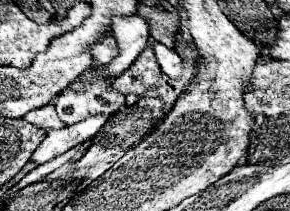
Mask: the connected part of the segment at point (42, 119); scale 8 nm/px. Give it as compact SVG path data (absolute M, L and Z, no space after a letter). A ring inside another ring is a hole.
M54 103L44 105L44 107L36 109L36 111L30 111L24 119L26 119L28 123L40 127L40 129L46 129L46 131L64 127L64 123L62 123L62 121L58 119L58 115L56 115L56 107L54 107Z

